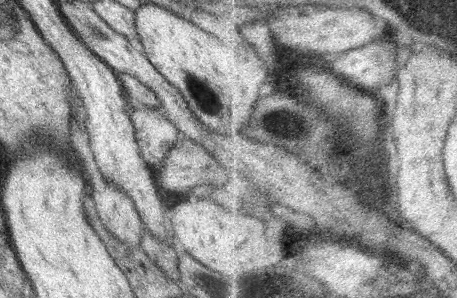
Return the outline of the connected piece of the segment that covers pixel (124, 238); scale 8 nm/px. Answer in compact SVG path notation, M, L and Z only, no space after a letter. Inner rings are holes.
M106 181L104 190L89 190L89 200L96 208L104 227L116 239L134 247L141 244L145 226L134 201L126 195L126 191Z

